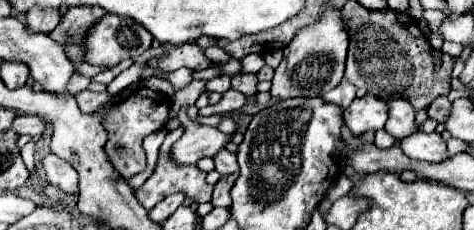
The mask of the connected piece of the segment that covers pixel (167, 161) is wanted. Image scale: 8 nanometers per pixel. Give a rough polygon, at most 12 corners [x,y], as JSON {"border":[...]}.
{"border":[[184,129],[170,131],[154,173],[136,191],[150,211],[172,193],[212,199],[212,185],[196,165],[176,165],[168,153]]}

